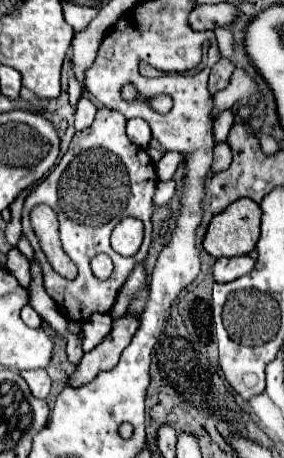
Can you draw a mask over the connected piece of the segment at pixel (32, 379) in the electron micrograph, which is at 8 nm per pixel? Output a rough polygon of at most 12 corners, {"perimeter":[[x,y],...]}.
{"perimeter":[[25,370],[21,376],[35,398],[45,400],[51,378],[45,370]]}

